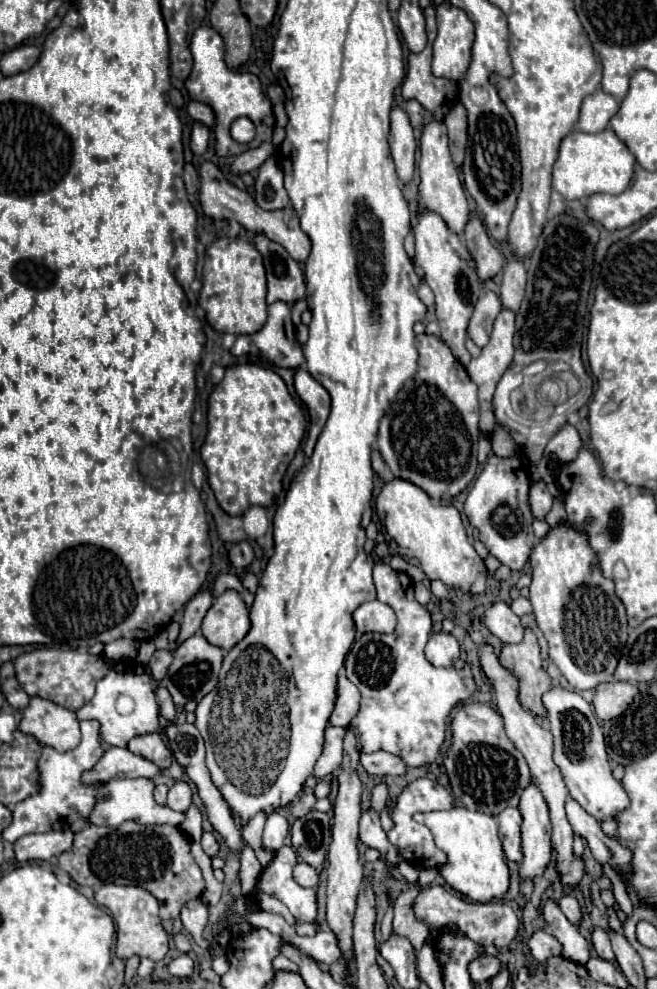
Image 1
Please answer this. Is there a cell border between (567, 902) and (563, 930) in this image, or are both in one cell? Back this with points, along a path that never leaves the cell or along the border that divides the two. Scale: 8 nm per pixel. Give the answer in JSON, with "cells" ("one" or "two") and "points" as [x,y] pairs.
{"cells":"two","points":[[558,901],[559,907],[561,907],[561,911],[563,911],[565,917],[567,917],[567,919],[574,926],[577,926],[579,928]]}

